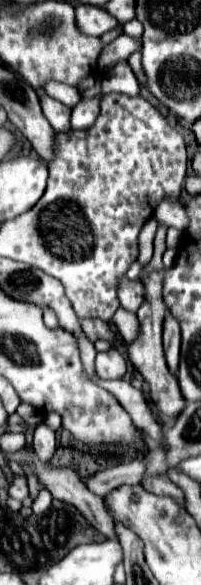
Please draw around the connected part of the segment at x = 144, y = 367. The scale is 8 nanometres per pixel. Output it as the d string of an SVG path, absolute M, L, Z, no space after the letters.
M164 270L153 272L150 278L144 278L142 284L146 286L146 302L137 311L137 317L140 323L140 334L134 342L130 342L126 346L128 359L134 368L142 374L144 382L148 384L150 388L150 399L154 402L154 406L158 408L158 412L168 418L168 420L174 420L180 410L184 408L184 398L180 394L180 388L178 388L178 380L170 374L168 366L164 356L164 350L162 350L162 326L164 326L164 314L168 314L168 308L163 301L162 288L163 288L163 274Z

